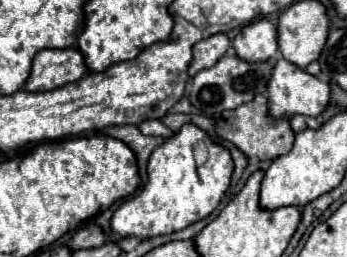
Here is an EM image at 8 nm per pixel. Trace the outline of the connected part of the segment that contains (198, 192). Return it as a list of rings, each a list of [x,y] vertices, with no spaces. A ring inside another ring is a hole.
[[[186,123],[174,137],[166,139],[156,151],[152,151],[148,161],[148,181],[134,199],[124,201],[114,211],[110,219],[112,233],[118,233],[120,237],[152,239],[158,235],[182,231],[188,225],[206,219],[226,193],[232,169],[234,163],[230,153],[222,145],[214,143],[202,129]],[[200,143],[208,151],[206,163],[198,163],[194,157],[194,149]]]

